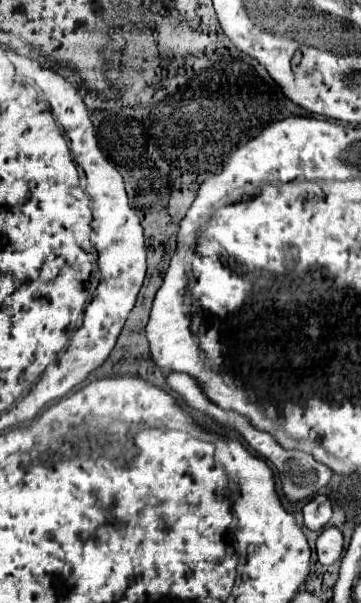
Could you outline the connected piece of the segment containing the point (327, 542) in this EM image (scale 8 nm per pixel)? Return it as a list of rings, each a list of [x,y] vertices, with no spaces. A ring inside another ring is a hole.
[[[327,527],[321,531],[319,539],[317,539],[317,559],[323,565],[331,565],[335,563],[341,553],[343,553],[343,535],[339,529],[335,527]]]

